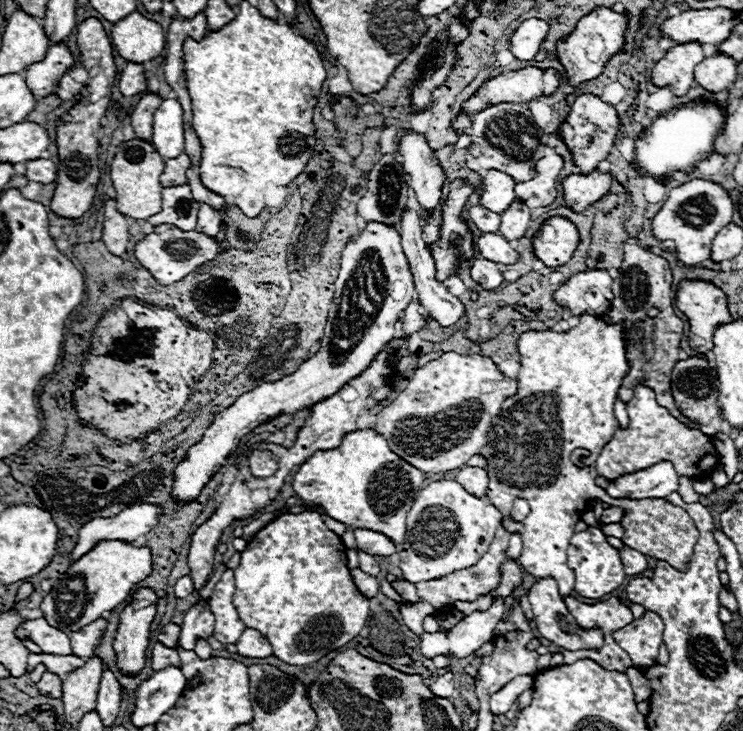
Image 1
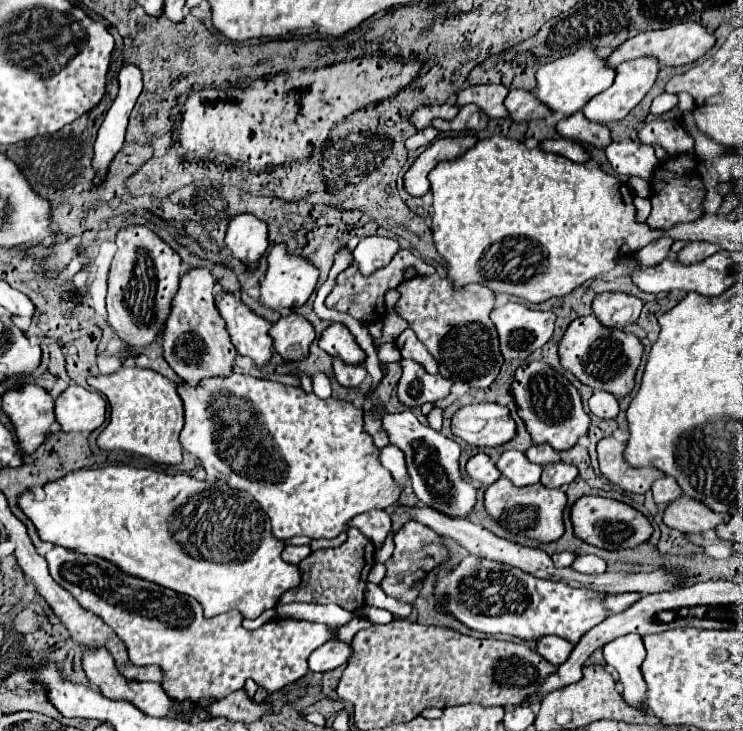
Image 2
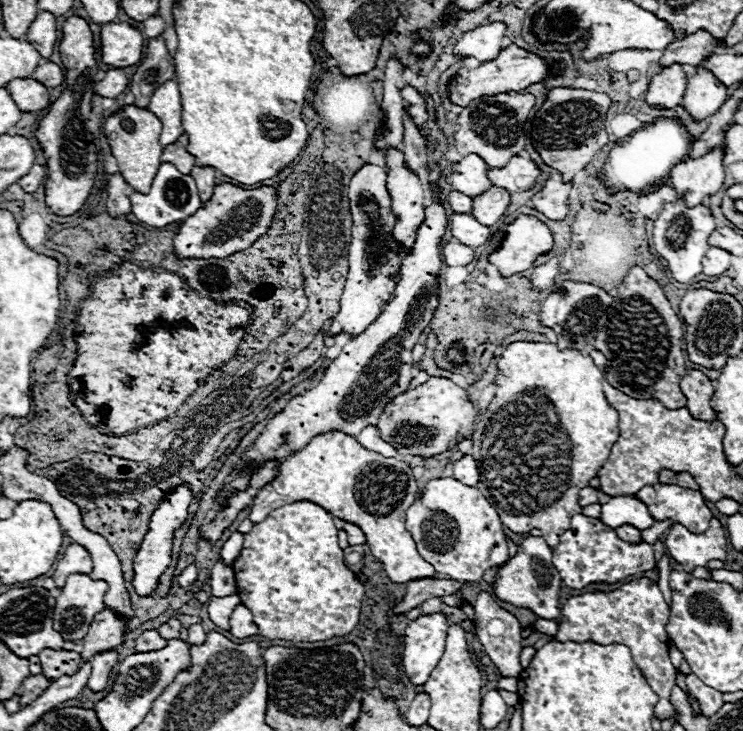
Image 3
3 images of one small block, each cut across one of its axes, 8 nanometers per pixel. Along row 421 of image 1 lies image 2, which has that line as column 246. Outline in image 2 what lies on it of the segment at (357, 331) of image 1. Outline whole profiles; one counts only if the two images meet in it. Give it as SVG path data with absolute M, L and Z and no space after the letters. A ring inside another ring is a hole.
M238 214L230 220L226 232L226 248L236 256L246 268L256 270L260 258L268 248L266 222L258 220L254 214Z

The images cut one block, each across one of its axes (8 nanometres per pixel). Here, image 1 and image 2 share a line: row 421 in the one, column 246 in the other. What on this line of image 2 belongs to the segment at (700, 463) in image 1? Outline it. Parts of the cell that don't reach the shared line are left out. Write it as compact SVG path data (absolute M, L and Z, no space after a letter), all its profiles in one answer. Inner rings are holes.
M54 546L46 554L46 560L50 566L52 578L64 590L68 590L78 600L78 604L82 608L100 616L118 634L118 638L128 648L128 656L130 656L132 664L158 664L164 670L162 688L174 700L190 698L192 702L208 704L210 700L220 700L220 698L228 696L230 692L244 688L246 678L256 680L256 684L264 686L268 692L276 692L276 690L284 688L286 684L302 678L308 672L308 656L318 646L322 646L328 638L336 636L351 644L358 631L362 628L368 628L372 624L366 618L356 618L350 624L342 626L337 632L333 632L318 622L314 624L314 622L306 622L306 620L274 618L256 630L246 630L242 626L242 614L238 610L230 610L230 612L218 614L214 618L204 618L202 606L198 600L194 600L186 594L178 594L170 588L158 586L154 582L146 582L144 578L134 578L134 576L118 570L118 566L112 566L112 562L106 562L104 558L86 556L86 554L78 554L76 550L64 550L62 546Z

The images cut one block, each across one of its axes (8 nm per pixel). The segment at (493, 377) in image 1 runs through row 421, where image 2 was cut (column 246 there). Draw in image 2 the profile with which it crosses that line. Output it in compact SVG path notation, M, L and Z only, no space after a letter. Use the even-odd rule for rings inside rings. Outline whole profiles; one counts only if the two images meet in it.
M244 374L206 378L196 388L186 384L178 392L186 410L180 444L202 462L212 480L224 480L230 488L246 490L268 514L272 534L278 540L286 542L294 536L334 538L346 530L350 518L368 510L398 506L400 490L392 474L378 462L378 448L364 430L364 412L350 402L336 398L322 400L316 394L304 394L296 386ZM214 422L222 422L218 432L212 428Z

